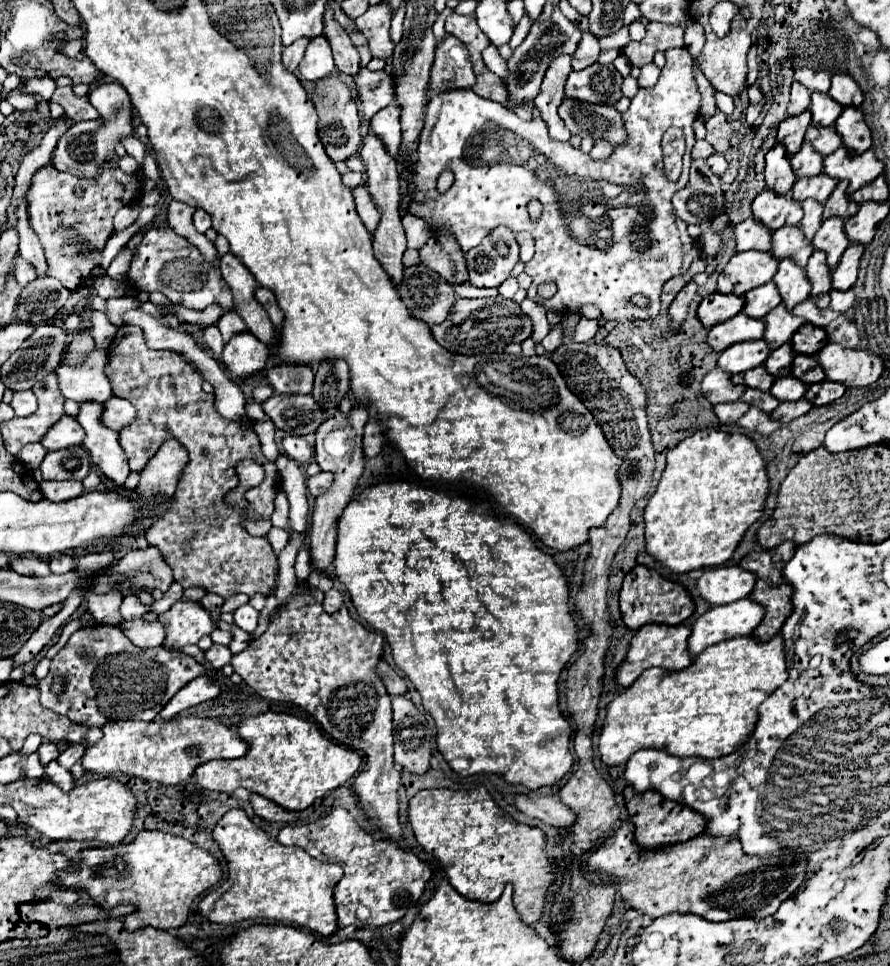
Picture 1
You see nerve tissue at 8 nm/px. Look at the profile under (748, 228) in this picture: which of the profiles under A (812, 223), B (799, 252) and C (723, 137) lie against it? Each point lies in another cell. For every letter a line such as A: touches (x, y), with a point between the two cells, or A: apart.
A: apart
B: touches (770, 240)
C: apart

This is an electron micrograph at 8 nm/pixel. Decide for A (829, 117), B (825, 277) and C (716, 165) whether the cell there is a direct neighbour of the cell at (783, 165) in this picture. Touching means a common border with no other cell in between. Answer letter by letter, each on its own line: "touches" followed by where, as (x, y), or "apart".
A: apart
B: apart
C: apart

